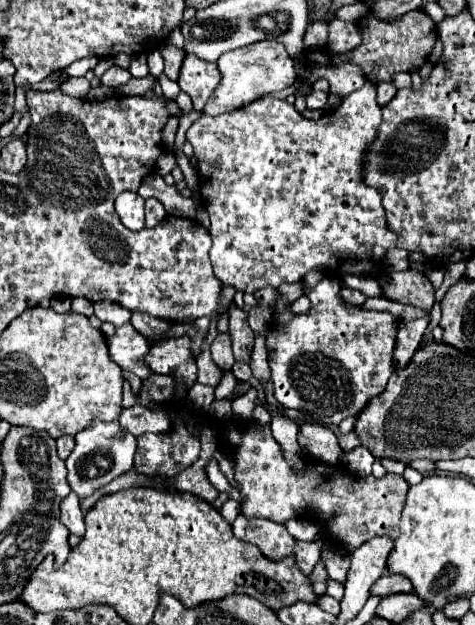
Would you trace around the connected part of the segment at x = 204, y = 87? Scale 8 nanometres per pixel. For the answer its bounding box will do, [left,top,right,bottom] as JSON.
[177,55,221,111]

